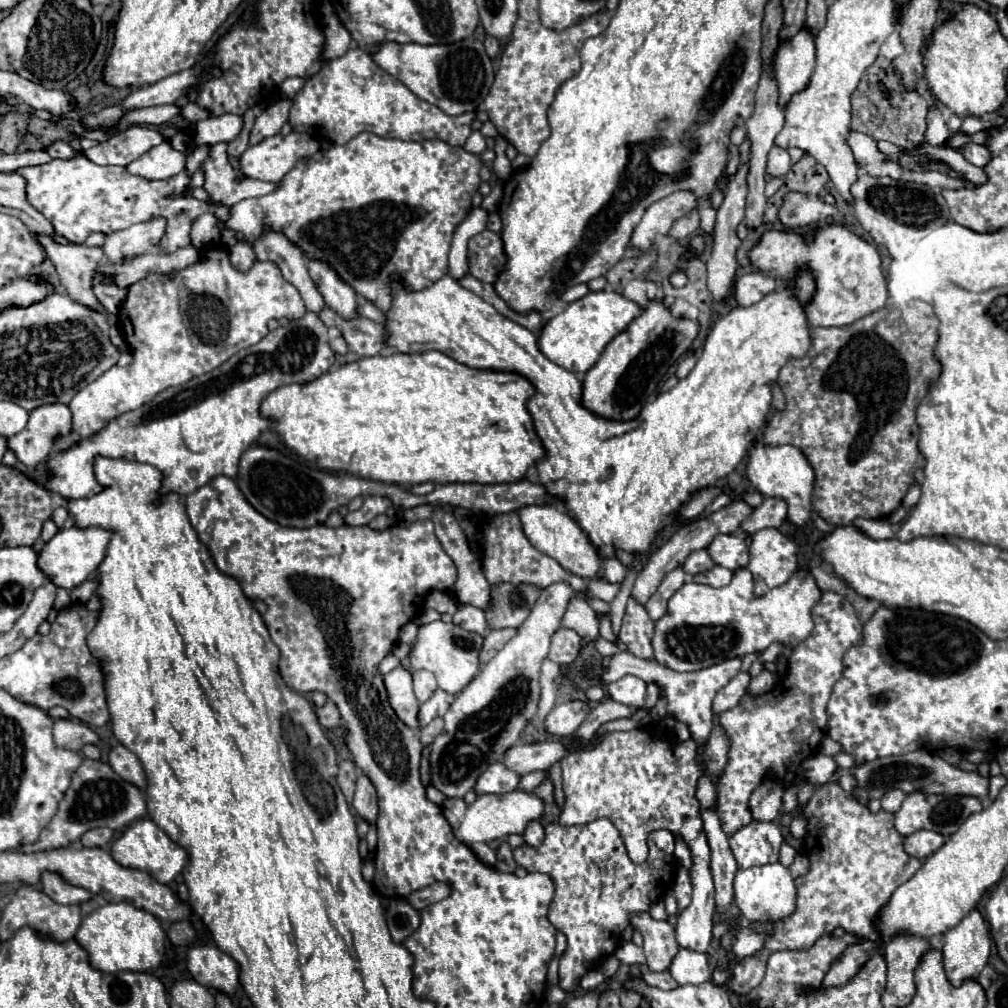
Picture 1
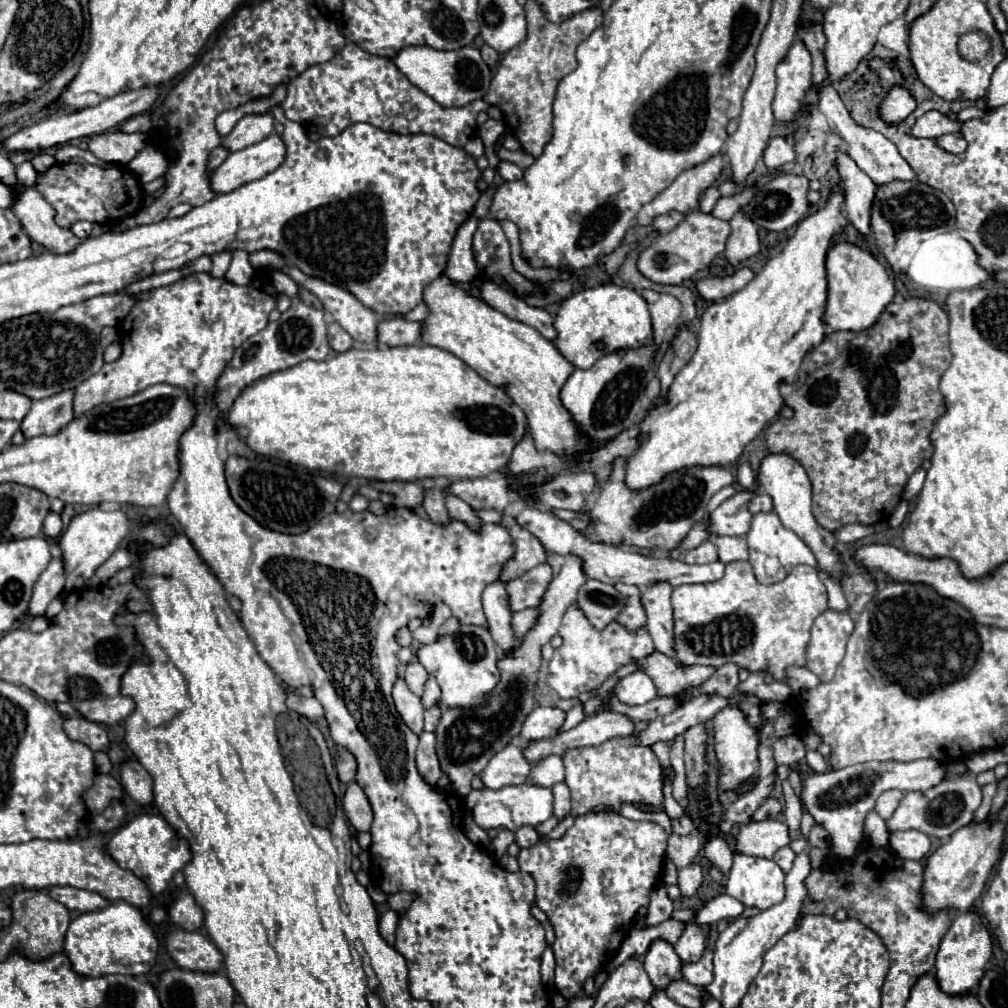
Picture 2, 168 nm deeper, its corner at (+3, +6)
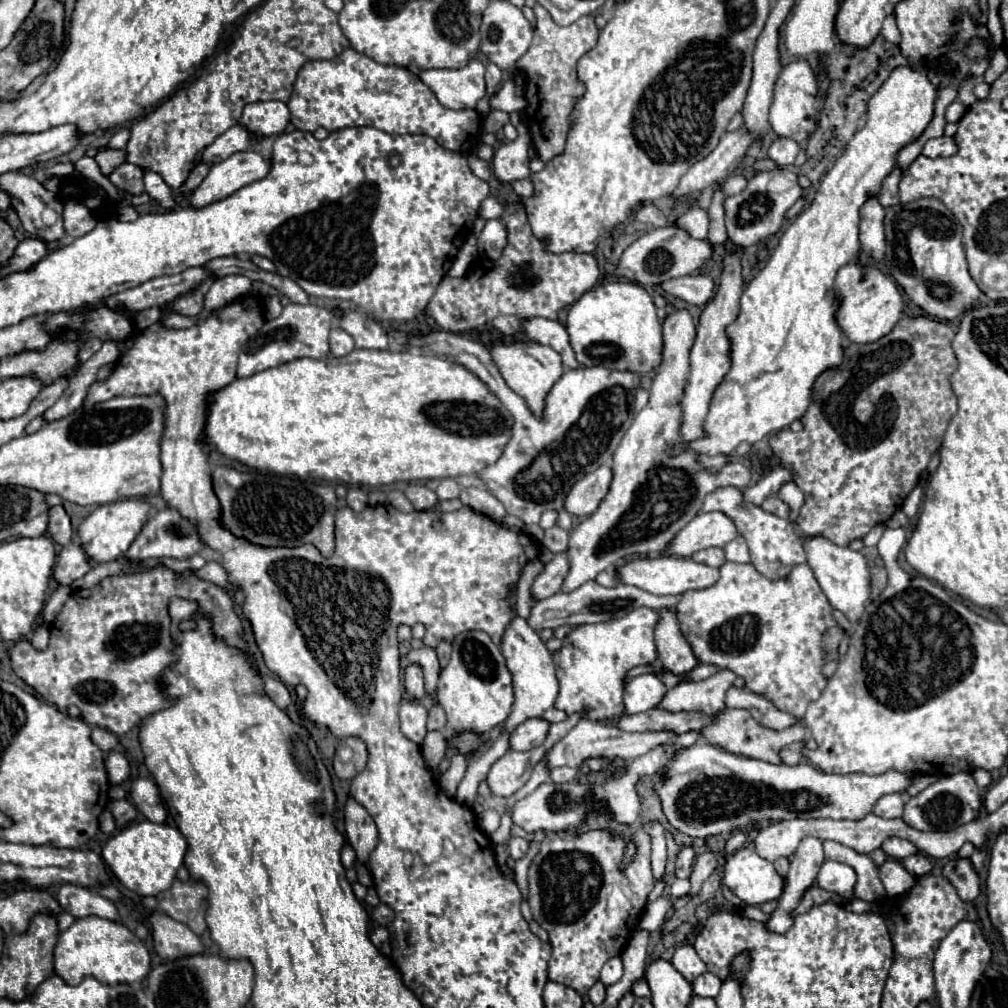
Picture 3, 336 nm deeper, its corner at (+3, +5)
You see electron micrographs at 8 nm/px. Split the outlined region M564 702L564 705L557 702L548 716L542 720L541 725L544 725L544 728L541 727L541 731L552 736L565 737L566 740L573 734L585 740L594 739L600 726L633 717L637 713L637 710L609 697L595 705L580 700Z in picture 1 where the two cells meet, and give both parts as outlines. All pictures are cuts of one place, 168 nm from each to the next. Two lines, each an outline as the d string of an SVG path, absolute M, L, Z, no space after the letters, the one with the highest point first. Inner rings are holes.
M609 697L603 699L599 704L592 705L590 712L588 712L587 718L576 730L577 738L581 739L594 739L598 728L605 723L609 723L615 720L630 718L637 713L628 705L618 703Z
M564 700L564 702L564 705L557 702L548 716L542 720L541 725L544 725L544 728L541 727L541 731L552 736L565 737L567 740L569 736L576 734L592 705L580 700Z

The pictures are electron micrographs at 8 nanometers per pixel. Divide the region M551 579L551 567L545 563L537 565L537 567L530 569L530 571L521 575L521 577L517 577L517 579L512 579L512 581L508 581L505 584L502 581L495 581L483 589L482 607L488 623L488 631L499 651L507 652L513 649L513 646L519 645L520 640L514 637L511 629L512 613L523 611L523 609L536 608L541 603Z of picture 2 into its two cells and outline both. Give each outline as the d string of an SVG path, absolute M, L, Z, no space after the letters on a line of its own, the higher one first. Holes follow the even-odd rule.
M547 563L537 565L521 577L505 583L512 613L523 609L536 608L552 579L552 570Z
M495 581L483 589L482 607L488 623L488 631L501 652L510 651L519 645L520 640L514 637L511 629L512 611L502 581Z

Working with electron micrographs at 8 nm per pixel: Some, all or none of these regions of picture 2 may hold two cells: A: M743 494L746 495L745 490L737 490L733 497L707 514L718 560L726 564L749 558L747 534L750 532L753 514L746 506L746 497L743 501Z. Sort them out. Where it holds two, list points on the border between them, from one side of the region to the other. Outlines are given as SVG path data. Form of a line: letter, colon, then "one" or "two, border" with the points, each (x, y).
A: two, border (746, 536), (742, 534), (720, 534), (712, 538)

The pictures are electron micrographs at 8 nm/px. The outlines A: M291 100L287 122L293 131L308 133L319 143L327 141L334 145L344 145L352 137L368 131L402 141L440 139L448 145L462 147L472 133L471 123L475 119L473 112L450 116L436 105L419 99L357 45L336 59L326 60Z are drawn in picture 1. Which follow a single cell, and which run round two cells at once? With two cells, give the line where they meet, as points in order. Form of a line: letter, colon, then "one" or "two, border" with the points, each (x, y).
A: one

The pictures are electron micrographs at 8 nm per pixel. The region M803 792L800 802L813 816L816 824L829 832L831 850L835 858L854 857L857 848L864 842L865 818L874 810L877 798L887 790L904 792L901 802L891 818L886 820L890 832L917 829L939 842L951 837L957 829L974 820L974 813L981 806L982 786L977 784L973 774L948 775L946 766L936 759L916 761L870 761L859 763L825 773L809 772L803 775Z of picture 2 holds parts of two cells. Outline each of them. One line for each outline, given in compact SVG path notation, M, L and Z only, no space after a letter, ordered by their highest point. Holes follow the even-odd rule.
M926 758L908 762L874 760L843 769L830 769L825 773L809 772L803 775L800 802L813 816L816 824L822 824L829 832L831 850L835 858L846 859L854 857L857 848L865 842L865 818L869 811L874 810L881 793L893 789L904 793L927 791L939 785L945 776L948 776L946 766L936 759Z
M967 773L964 776L951 774L945 776L939 785L927 791L904 793L891 818L886 820L886 827L890 832L917 829L934 840L939 837L938 841L941 842L951 837L960 827L973 821L974 813L981 806L981 802L982 786L977 784L973 774Z

